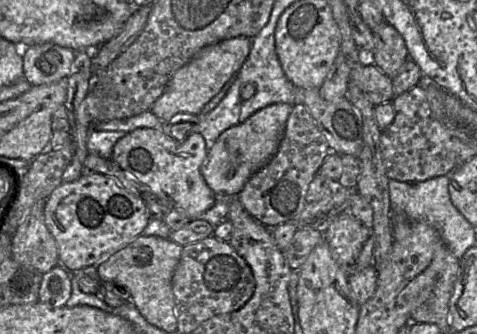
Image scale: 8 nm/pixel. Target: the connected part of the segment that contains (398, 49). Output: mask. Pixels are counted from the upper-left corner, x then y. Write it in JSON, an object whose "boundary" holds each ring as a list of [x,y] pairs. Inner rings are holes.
{"boundary":[[[387,21],[371,30],[375,41],[371,62],[392,78],[409,58],[405,41],[396,28]]]}

